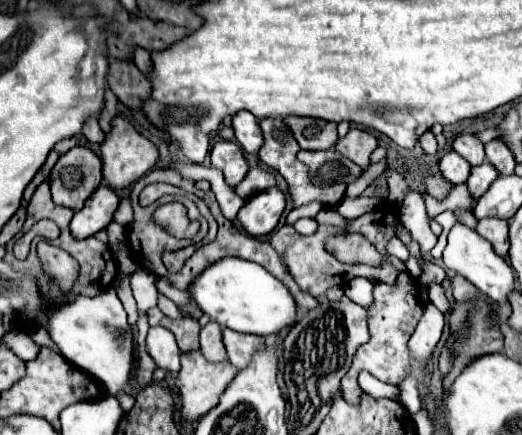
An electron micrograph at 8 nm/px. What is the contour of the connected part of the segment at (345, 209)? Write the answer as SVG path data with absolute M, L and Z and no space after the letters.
M365 195L357 197L357 199L345 197L345 199L343 199L337 207L333 207L333 209L335 209L337 213L341 213L343 217L347 217L347 219L355 219L355 217L365 215L367 211L375 209L379 203L383 203L383 199L379 199L379 197L365 197Z

